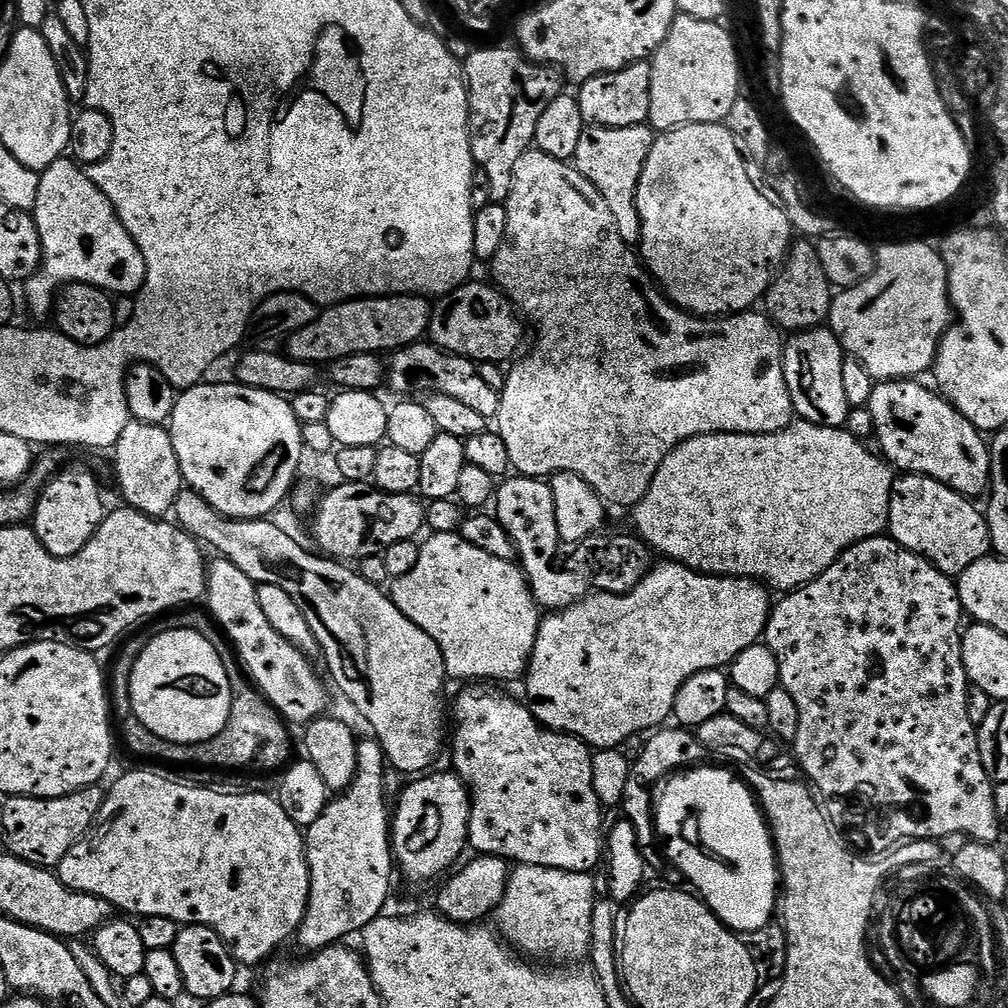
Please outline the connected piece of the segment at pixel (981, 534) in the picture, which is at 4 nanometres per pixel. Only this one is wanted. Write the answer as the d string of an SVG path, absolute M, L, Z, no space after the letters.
M904 474L895 481L892 492L892 515L890 517L890 536L902 547L909 548L933 564L939 572L953 578L973 566L974 562L987 557L992 552L992 539L988 529L988 517L975 508L973 501L950 486L929 476Z

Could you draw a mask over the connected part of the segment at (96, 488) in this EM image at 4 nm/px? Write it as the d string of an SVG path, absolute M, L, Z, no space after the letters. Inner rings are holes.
M84 468L57 471L39 495L34 513L34 531L38 539L55 556L77 556L95 538L100 523L104 521L106 507L100 484L92 472Z

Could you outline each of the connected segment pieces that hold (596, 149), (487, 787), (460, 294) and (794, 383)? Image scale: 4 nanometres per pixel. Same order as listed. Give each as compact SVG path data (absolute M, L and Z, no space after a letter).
M647 123L635 124L629 128L589 127L582 134L582 142L578 142L574 167L583 172L589 180L594 181L605 193L635 193L644 164L652 149L653 139L653 129Z
M468 686L464 693L456 700L456 737L451 737L450 752L452 748L452 760L454 771L470 789L470 815L468 818L468 844L476 847L475 850L480 854L490 856L503 856L509 862L515 862L517 865L533 864L534 866L550 866L560 870L570 870L571 872L592 872L595 864L600 860L600 851L602 853L606 848L606 840L602 835L600 837L600 827L604 820L600 817L602 810L601 800L594 790L594 774L592 773L592 760L594 752L589 745L577 738L570 736L567 732L553 731L551 728L545 728L539 720L536 719L536 713L531 707L528 708L520 700L500 700L492 696L488 686Z
M469 282L439 297L432 310L430 340L437 348L454 356L465 356L467 360L480 364L503 365L504 360L511 361L517 355L515 352L520 348L524 332L520 329L521 317L511 299L499 287L488 284Z
M821 326L797 332L791 339L786 344L786 367L792 405L807 423L844 428L850 411L850 381L844 377L846 353L839 336L831 327Z

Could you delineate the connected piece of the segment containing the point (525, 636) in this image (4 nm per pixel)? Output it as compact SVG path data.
M459 531L454 532L437 532L429 535L429 540L423 541L421 557L418 564L414 566L409 573L404 576L395 577L390 584L390 595L392 601L413 620L419 628L426 630L440 643L440 649L444 651L444 661L446 662L446 670L449 677L460 680L468 680L464 682L484 682L489 676L492 680L512 680L515 676L523 677L528 670L528 663L532 660L532 651L536 645L536 636L540 632L540 622L542 619L542 609L536 602L534 589L527 576L524 575L524 569L519 563L511 564L508 560L503 560L500 556L495 556L495 551L482 548L478 544L473 544L467 540L465 536L460 535Z

